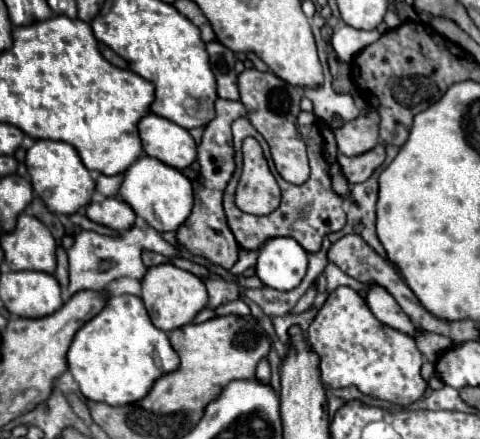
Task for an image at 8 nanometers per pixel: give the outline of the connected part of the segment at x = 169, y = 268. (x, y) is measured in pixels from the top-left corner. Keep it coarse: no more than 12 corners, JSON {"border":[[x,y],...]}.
{"border":[[173,264],[143,276],[141,300],[163,330],[207,306],[201,278]]}

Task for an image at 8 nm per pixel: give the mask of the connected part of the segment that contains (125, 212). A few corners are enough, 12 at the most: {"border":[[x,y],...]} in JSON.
{"border":[[117,198],[91,202],[87,218],[121,232],[135,212]]}

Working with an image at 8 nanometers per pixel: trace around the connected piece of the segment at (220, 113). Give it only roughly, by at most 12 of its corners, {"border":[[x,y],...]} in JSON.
{"border":[[217,100],[193,180],[195,206],[177,240],[225,270],[239,246],[223,212],[235,172],[231,124],[241,102]]}

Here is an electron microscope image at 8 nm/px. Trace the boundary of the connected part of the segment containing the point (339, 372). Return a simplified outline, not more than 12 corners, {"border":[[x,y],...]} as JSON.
{"border":[[333,290],[307,340],[323,384],[409,406],[427,382],[411,336]]}

